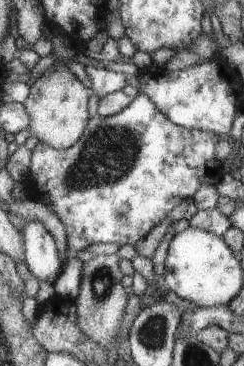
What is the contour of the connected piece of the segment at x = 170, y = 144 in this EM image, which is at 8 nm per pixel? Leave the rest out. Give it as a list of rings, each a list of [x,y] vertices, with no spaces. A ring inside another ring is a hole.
[[[139,94],[117,115],[102,118],[96,114],[89,119],[86,130],[69,149],[56,150],[39,142],[32,150],[29,173],[24,184],[33,199],[42,199],[48,209],[63,222],[67,238],[67,260],[53,284],[56,297],[75,302],[80,292],[82,267],[77,253],[93,243],[134,244],[185,199],[191,199],[203,185],[216,186],[221,181],[223,162],[215,161],[215,145],[222,137],[205,130],[188,130],[174,124],[163,115],[152,99]]]

